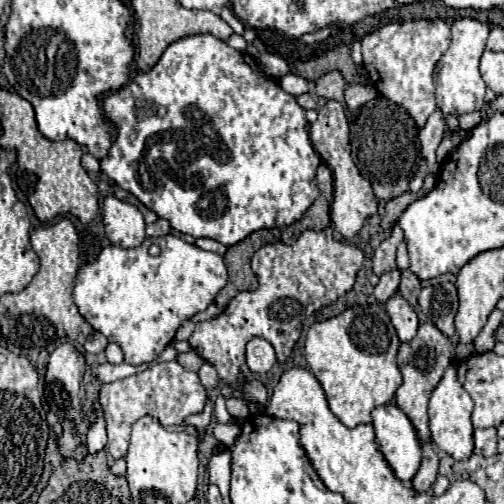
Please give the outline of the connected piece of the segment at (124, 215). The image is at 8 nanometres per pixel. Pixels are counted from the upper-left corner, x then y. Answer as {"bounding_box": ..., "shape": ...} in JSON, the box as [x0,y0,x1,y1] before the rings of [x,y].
{"bounding_box":[104,196,146,248],"shape":[[[116,196],[104,200],[104,230],[108,240],[120,248],[136,248],[144,242],[146,224],[140,210]]]}

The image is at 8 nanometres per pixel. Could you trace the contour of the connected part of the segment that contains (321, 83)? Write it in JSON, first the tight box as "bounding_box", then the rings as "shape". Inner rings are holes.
{"bounding_box":[316,72,346,104],"shape":[[[328,72],[316,82],[316,94],[326,98],[326,100],[338,100],[344,104],[344,88],[346,80],[342,78],[340,72]]]}

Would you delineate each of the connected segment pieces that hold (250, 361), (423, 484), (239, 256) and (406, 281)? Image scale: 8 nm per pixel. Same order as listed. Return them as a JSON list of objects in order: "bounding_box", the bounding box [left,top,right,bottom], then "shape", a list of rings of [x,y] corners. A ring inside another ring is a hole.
[{"bounding_box":[246,338,276,372],"shape":[[[252,338],[246,344],[246,364],[252,372],[268,372],[276,362],[276,354],[270,342],[264,338]]]},{"bounding_box":[412,442,438,494],"shape":[[[428,442],[422,446],[422,464],[420,464],[416,476],[412,478],[412,490],[416,494],[428,492],[432,488],[436,476],[438,476],[438,456],[434,452],[432,442]]]},{"bounding_box":[216,230,280,310],"shape":[[[258,230],[258,232],[252,232],[248,238],[244,238],[242,242],[238,242],[226,250],[224,264],[228,268],[230,278],[228,278],[228,284],[216,296],[216,306],[220,310],[224,310],[228,306],[228,302],[238,292],[258,288],[258,278],[250,268],[250,258],[264,244],[276,242],[278,236],[280,236],[280,230]]]},{"bounding_box":[400,270,422,306],"shape":[[[400,270],[400,294],[408,300],[410,306],[418,306],[418,294],[422,290],[422,282],[410,272],[410,270]]]}]

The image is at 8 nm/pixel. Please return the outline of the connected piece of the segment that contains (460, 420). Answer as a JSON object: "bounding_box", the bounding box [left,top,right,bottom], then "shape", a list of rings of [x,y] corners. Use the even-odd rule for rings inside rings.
{"bounding_box":[428,364,474,460],"shape":[[[450,364],[450,368],[446,370],[444,378],[440,380],[440,384],[436,386],[436,390],[432,392],[430,398],[430,406],[428,406],[428,414],[430,414],[430,432],[432,432],[432,442],[446,450],[452,458],[456,460],[466,460],[472,456],[474,450],[474,438],[472,438],[472,398],[468,396],[468,392],[462,388],[462,384],[456,378],[456,364]]]}

